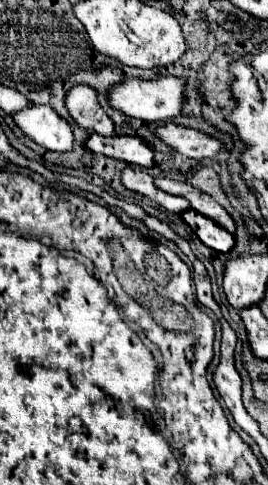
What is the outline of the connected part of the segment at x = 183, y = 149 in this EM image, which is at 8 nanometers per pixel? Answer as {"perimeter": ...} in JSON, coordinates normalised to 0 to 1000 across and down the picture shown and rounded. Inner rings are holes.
{"perimeter":[[[627,254],[612,262],[590,262],[582,266],[582,278],[619,299],[664,307],[672,315],[687,315],[694,324],[716,324],[716,328],[776,328],[776,324],[799,324],[836,303],[836,295],[821,287],[784,282],[761,270],[731,270],[731,266],[649,258],[649,254]]]}

